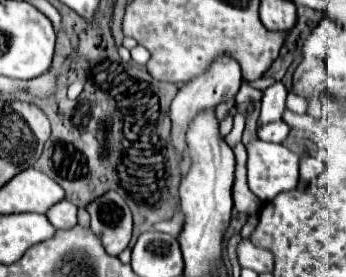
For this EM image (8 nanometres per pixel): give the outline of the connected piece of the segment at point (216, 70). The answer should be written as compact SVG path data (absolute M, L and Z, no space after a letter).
M219 56L219 60L215 60L215 64L211 64L211 68L207 68L207 72L203 72L203 76L195 76L189 82L185 82L177 96L173 98L171 104L171 122L173 122L173 130L171 130L171 140L177 152L185 152L187 144L185 144L185 128L189 124L189 120L195 116L195 112L207 110L207 108L215 108L219 102L229 100L231 96L235 96L241 88L241 68L237 60L231 60L231 56Z

